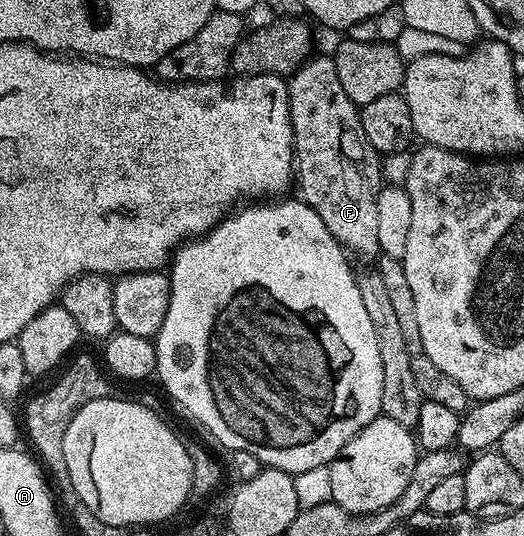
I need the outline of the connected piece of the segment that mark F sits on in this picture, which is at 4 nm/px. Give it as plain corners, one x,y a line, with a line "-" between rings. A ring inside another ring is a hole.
328,54
316,55
306,59
287,79
289,112
293,126
295,183
296,186
301,186
300,198
307,205
311,205
315,213
319,213
331,237
335,237
335,241
339,241
346,252
357,251
361,259
376,260
381,255
381,246
378,232
379,213
375,205
383,186
383,163
379,152
371,145
371,141
367,141
367,133
363,133
361,112
343,90
339,73
335,73
335,61

